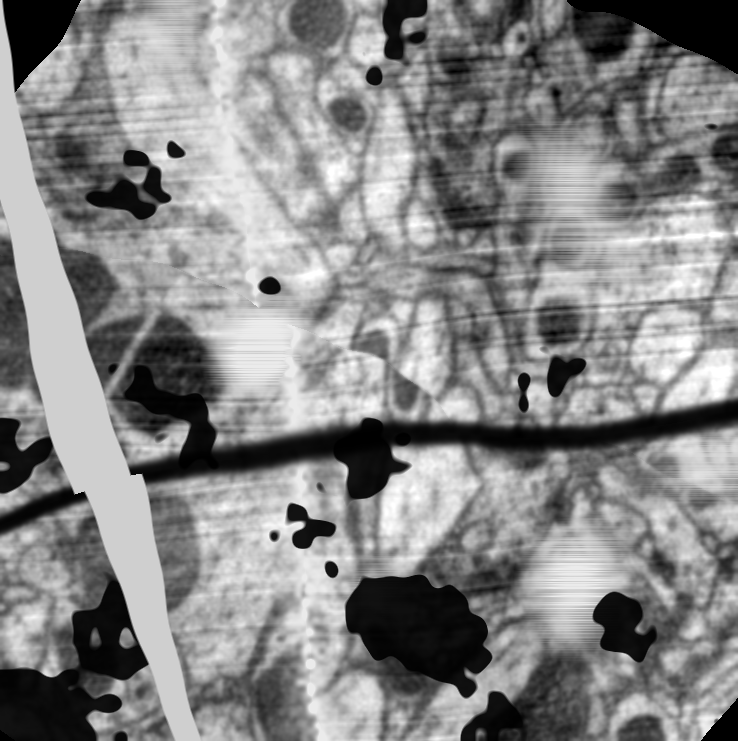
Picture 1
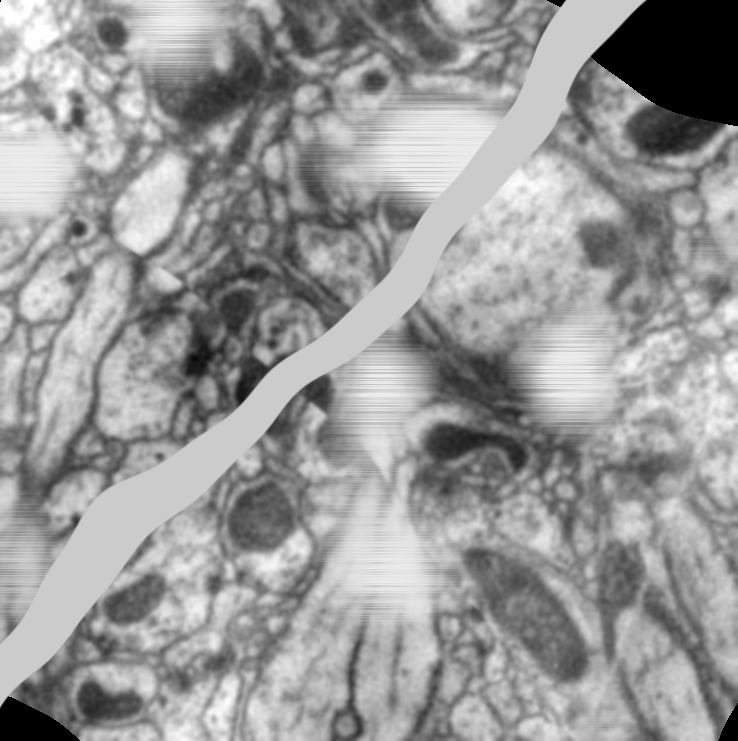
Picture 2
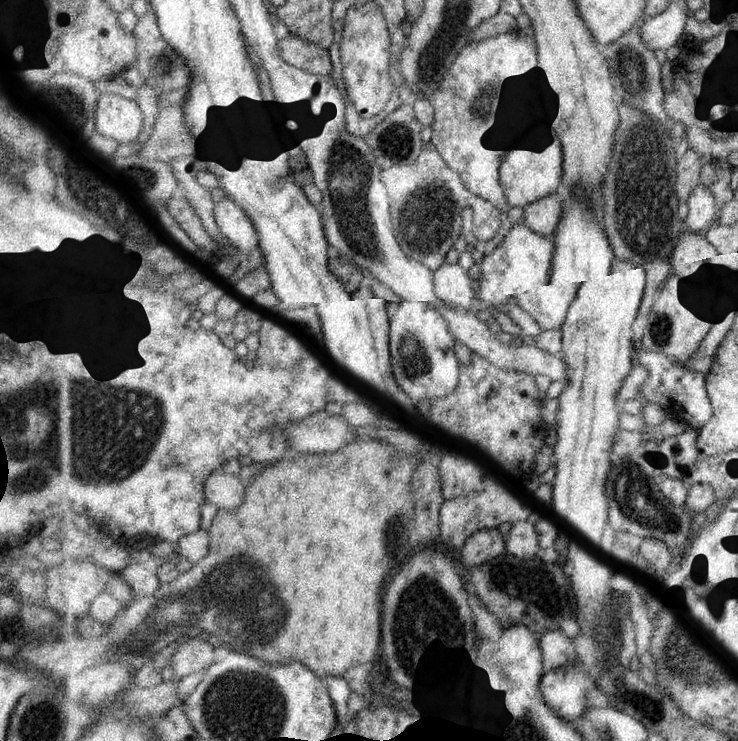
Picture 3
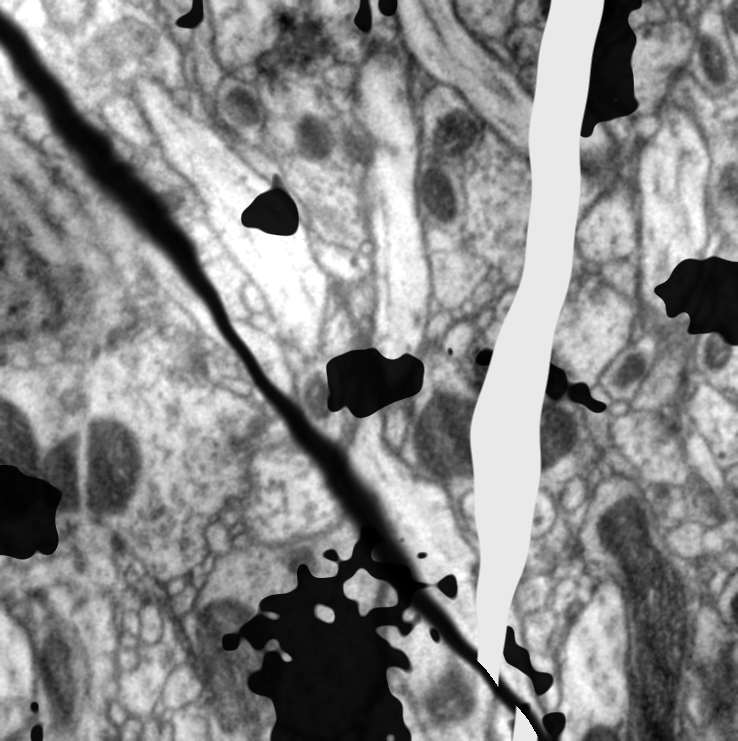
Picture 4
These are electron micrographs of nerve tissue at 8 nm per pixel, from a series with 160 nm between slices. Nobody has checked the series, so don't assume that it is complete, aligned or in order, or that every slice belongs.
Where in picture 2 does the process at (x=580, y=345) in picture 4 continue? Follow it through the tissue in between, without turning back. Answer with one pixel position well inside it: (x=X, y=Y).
(x=153, y=361)

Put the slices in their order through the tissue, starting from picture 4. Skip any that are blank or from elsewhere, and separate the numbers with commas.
4, 1, 3, 2

